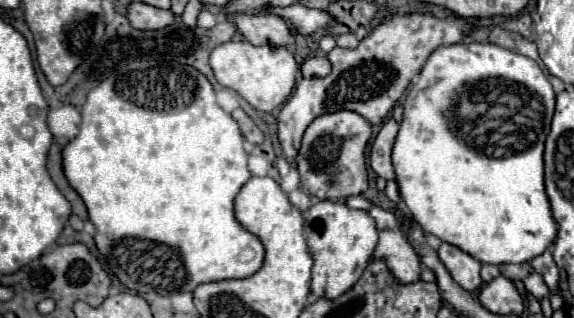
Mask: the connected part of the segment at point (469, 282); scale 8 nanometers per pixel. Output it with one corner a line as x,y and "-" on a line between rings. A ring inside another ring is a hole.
441,244
439,250
437,250
441,262
445,264
445,268
449,270
449,274
453,276
453,280
473,292
481,286
481,276
479,276
479,270
481,270
481,264
471,258
469,254
465,254
463,250
459,250
457,246
451,246
451,244

